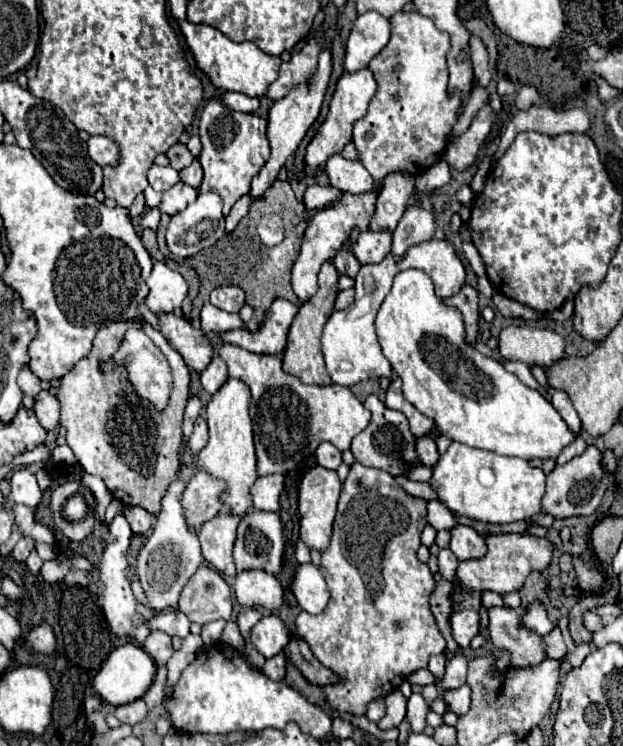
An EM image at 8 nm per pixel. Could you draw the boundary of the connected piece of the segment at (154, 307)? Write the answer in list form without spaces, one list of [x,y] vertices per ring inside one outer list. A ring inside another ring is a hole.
[[[159,261],[153,263],[149,289],[151,291],[145,299],[145,305],[157,315],[179,311],[181,301],[187,297],[187,281],[177,271]]]

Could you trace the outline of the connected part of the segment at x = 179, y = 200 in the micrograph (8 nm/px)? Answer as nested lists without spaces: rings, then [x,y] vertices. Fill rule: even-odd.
[[[183,181],[175,183],[169,191],[165,191],[159,209],[167,215],[175,215],[181,209],[185,209],[185,205],[189,205],[189,201],[193,201],[193,197],[197,197],[197,189],[193,189],[191,185],[185,185]]]

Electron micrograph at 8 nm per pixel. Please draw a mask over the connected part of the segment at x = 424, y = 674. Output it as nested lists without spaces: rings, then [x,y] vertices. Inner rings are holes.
[[[419,669],[419,671],[411,673],[411,675],[407,677],[407,681],[409,681],[409,683],[419,683],[419,685],[433,685],[437,679],[435,679],[435,675],[433,675],[429,669]]]

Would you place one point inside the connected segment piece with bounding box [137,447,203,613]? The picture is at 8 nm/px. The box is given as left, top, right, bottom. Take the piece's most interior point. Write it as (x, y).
(171, 555)

